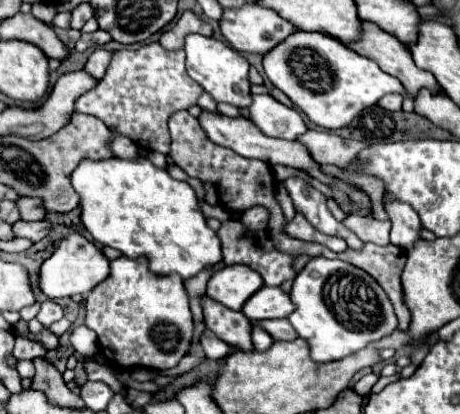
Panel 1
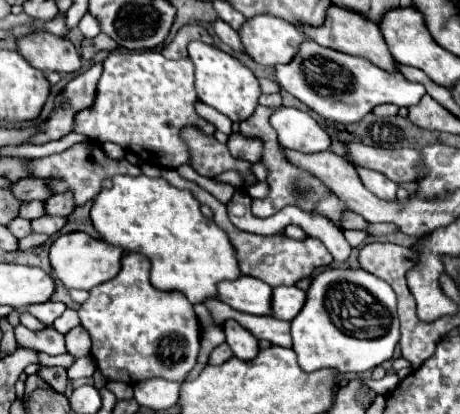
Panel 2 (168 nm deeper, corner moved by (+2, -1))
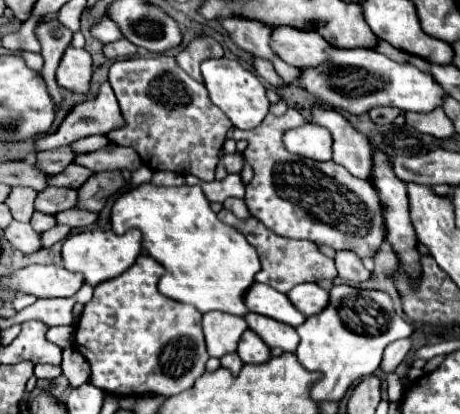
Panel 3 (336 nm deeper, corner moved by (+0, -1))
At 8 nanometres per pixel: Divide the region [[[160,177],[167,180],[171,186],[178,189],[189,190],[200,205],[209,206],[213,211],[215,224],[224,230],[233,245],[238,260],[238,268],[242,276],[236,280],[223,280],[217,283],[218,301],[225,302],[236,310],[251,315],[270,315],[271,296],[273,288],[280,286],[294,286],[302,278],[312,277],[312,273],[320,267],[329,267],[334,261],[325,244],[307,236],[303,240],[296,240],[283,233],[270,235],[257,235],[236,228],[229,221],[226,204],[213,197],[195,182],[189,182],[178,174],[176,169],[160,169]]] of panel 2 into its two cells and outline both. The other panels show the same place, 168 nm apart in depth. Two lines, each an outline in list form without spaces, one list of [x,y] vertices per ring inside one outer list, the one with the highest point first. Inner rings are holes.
[[[162,168],[160,169],[160,177],[167,180],[171,186],[178,189],[189,190],[191,195],[200,205],[209,206],[213,211],[213,219],[215,224],[224,230],[229,241],[233,245],[235,255],[238,260],[238,268],[242,275],[258,278],[262,282],[269,284],[271,288],[280,286],[294,286],[298,280],[302,278],[312,277],[312,273],[320,267],[329,267],[334,261],[332,254],[329,253],[325,244],[318,240],[307,236],[303,240],[296,240],[283,233],[270,235],[257,235],[251,232],[245,232],[236,228],[229,221],[226,204],[222,204],[220,200],[213,197],[212,194],[206,192],[195,182],[189,182],[178,174],[176,169]]]
[[[246,275],[217,283],[218,301],[245,314],[270,315],[272,293],[269,284]]]

